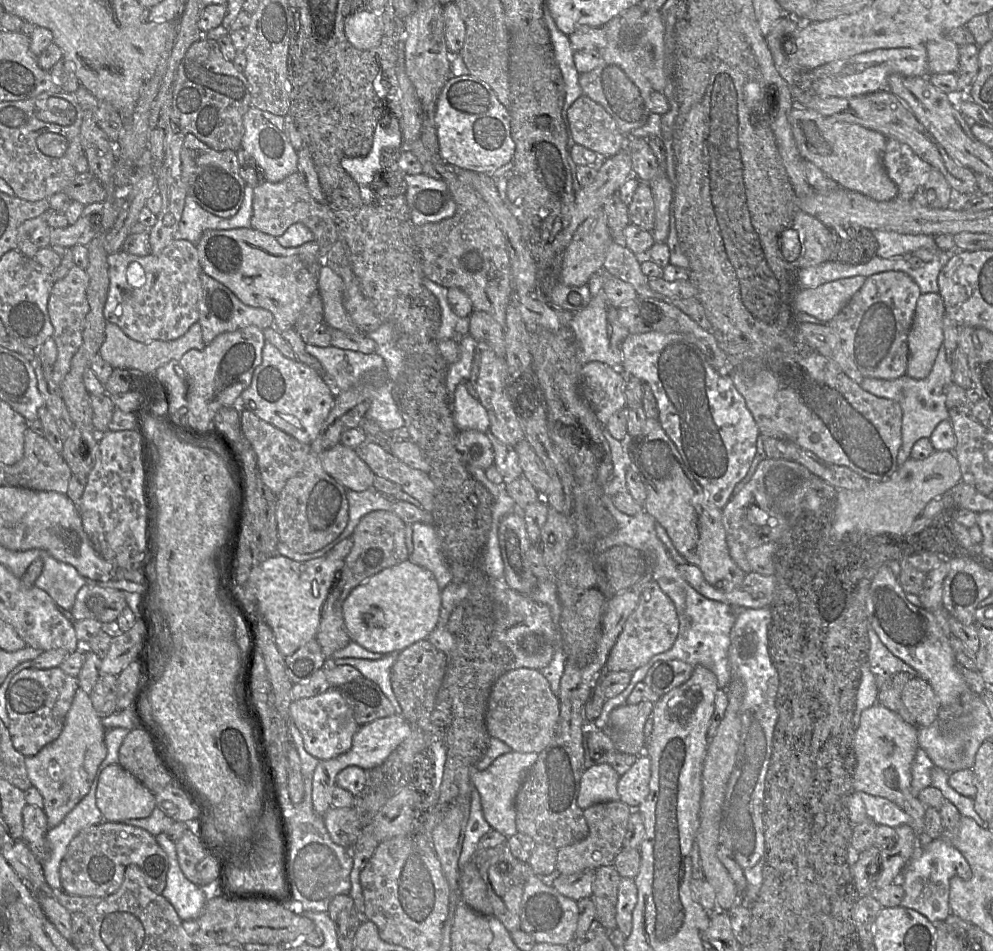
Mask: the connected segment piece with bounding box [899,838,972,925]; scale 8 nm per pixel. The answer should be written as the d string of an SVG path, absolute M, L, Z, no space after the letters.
M943 838L927 842L923 848L917 848L900 876L899 882L904 890L900 907L919 912L935 925L945 922L950 914L950 880L954 876L970 880L972 871L967 860Z

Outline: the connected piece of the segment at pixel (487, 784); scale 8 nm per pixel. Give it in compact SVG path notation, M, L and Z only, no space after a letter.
M509 752L496 758L485 770L475 770L471 776L478 791L484 818L495 830L506 837L518 832L516 827L515 799L528 770L535 764L538 754Z

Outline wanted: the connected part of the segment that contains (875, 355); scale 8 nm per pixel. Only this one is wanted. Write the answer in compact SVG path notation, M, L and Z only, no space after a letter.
M880 272L867 277L860 290L850 298L834 318L827 322L828 326L838 334L845 353L864 377L895 379L907 374L908 334L913 323L917 301L921 294L919 285L905 272Z

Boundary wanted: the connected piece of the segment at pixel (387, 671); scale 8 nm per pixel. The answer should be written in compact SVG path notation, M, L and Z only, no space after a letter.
M389 655L376 660L361 658L339 658L327 660L327 665L350 665L356 668L363 677L376 683L393 705L396 714L401 715L401 707L391 684L391 669L397 655Z

